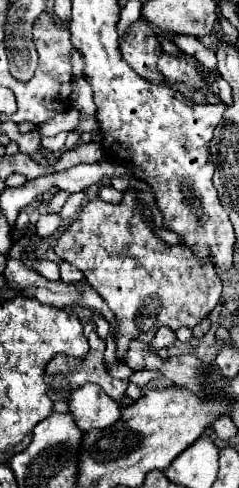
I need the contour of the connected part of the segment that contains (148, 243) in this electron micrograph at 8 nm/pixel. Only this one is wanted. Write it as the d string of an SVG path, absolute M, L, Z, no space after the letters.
M125 191L119 205L95 197L83 205L55 245L55 253L75 265L113 311L119 323L117 361L123 361L133 339L151 343L159 327L193 329L221 297L221 279L213 265L201 265L189 249L157 239L139 215L139 203L133 191Z

